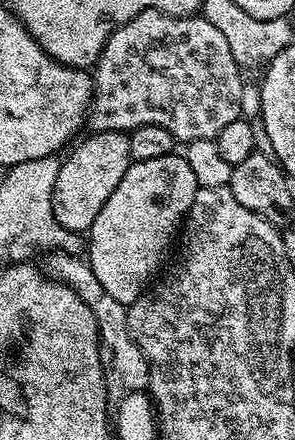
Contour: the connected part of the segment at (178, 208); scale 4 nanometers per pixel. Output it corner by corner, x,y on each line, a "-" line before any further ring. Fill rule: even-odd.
174,153
155,157
155,161
129,164
123,181
115,185
115,193
107,197
107,205
99,209
99,217
95,217
87,232
89,267
117,301
126,305
133,303
162,270
166,262
165,250
174,246
197,189
195,173
191,173
191,165
187,165
184,154

